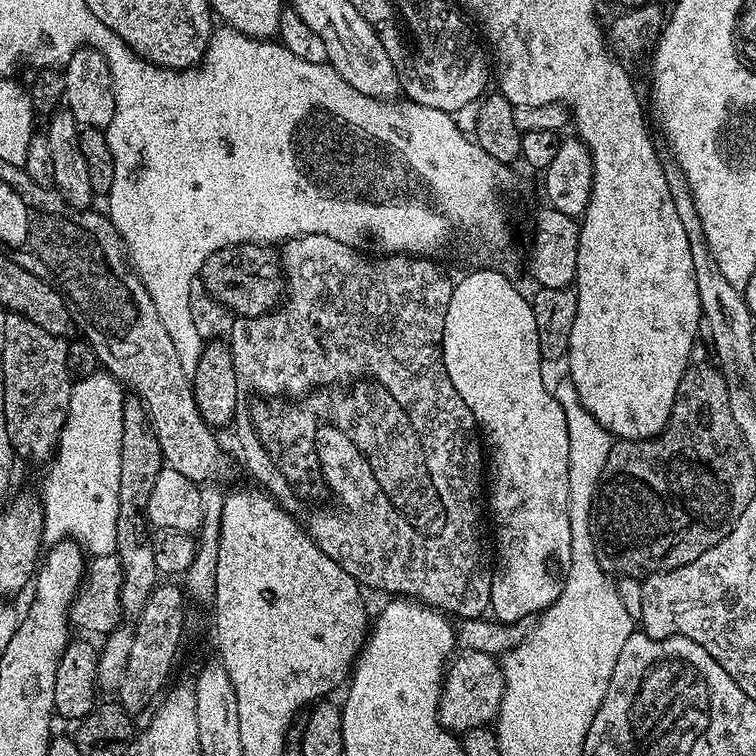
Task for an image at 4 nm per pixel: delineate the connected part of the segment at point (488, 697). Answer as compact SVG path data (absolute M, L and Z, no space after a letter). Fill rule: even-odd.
M461 651L444 673L444 689L440 692L440 725L453 734L489 727L500 715L503 693L501 661L490 653Z

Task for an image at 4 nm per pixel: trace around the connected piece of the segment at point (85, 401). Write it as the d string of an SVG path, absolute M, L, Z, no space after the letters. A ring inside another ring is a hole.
M97 370L85 380L77 379L72 386L68 417L60 431L56 455L47 465L44 485L38 489L40 503L44 506L44 539L49 545L61 540L74 540L89 557L115 556L118 538L118 482L122 478L122 414L125 389L110 373Z

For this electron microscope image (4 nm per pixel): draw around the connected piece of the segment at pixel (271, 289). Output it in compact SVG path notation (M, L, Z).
M228 244L222 250L206 257L200 265L198 280L209 296L226 305L228 311L237 317L267 315L281 303L286 292L286 277L284 265L280 263L280 252L275 247L263 244Z

